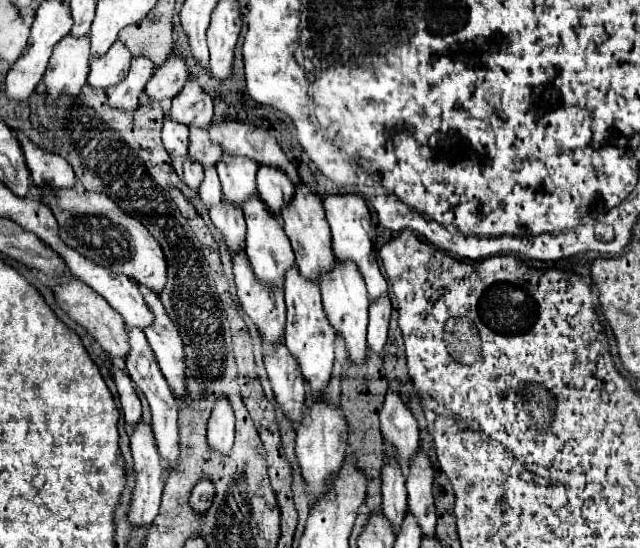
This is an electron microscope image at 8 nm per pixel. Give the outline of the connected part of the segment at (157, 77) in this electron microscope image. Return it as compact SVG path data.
M172 51L170 59L162 67L156 69L156 73L148 81L144 93L150 101L174 99L182 91L182 85L186 81L188 81L186 63L180 59L180 55L176 51Z

